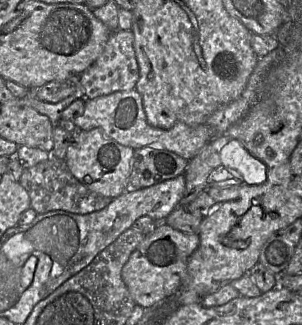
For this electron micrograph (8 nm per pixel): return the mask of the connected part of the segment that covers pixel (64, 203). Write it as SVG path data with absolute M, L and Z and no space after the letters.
M51 156L48 160L23 170L19 183L27 191L30 208L37 214L63 210L75 214L88 214L105 208L114 198L104 197L90 191L68 169L65 160Z

